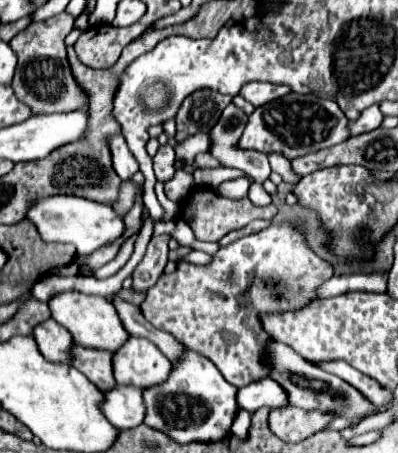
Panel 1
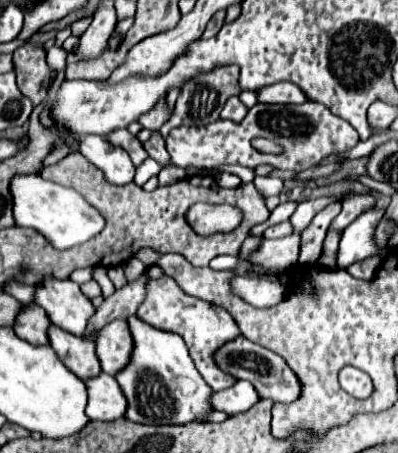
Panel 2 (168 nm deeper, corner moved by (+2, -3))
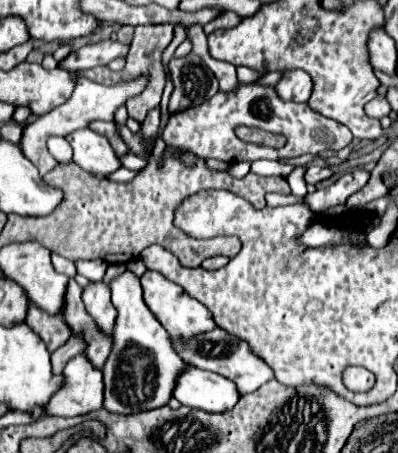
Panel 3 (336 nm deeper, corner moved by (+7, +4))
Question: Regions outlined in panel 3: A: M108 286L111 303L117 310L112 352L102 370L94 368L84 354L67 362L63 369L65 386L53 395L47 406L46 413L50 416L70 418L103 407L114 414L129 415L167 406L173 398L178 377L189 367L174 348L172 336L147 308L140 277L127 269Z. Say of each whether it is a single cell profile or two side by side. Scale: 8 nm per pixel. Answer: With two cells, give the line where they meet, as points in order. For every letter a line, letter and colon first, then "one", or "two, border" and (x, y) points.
A: two, border (102, 370), (104, 384), (103, 406)

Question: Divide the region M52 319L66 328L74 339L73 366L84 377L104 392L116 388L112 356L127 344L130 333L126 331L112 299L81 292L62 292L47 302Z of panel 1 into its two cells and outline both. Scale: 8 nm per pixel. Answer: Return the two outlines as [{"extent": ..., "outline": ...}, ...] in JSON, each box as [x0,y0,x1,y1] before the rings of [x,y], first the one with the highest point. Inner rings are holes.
[{"extent":[47,292,130,354],"outline":[[[62,292],[47,302],[52,319],[66,328],[74,339],[75,344],[83,348],[99,349],[115,354],[127,344],[130,333],[126,331],[120,316],[114,307],[112,299],[97,295],[86,295],[81,292]]]},{"extent":[72,344,117,391],"outline":[[[75,344],[72,352],[73,366],[100,390],[112,391],[117,385],[112,356],[113,354],[110,352],[83,348],[79,344]]]}]

